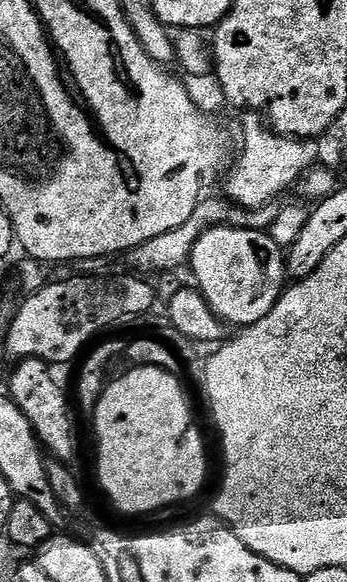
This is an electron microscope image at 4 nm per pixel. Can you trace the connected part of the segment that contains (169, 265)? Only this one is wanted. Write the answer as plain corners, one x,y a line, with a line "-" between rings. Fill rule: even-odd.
220,198
220,200
207,199
200,199
198,206
195,207
193,214
189,218
189,222
177,226
177,230
169,230
141,246
132,248
129,253
131,264
135,267
132,269
138,270
143,274
151,274
147,272
171,272
174,268
181,267
182,264
184,267
190,261
193,246
197,242
199,235
205,230
220,226
267,230
270,229
271,223
275,224
278,221
279,208
274,203
269,203
263,208
252,210
250,208
240,208
238,204
233,204
226,198

